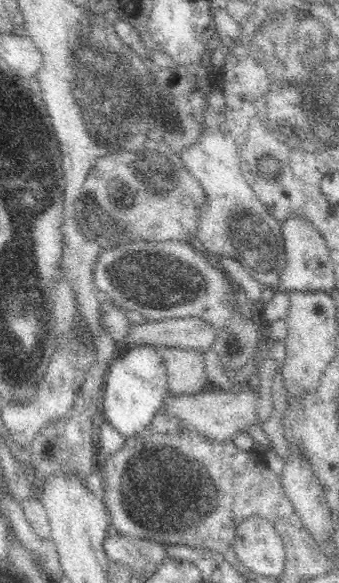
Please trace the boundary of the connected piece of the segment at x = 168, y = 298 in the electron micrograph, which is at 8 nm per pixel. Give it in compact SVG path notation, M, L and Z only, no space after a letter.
M167 240L157 244L133 242L133 244L101 249L98 260L95 260L93 279L102 299L111 301L111 304L121 310L139 314L145 321L198 318L210 324L216 332L211 349L217 353L225 370L231 368L236 371L245 366L258 345L262 323L259 319L241 314L242 305L237 295L239 289L234 286L213 257L207 256L205 252L197 250L187 242L181 240L177 242Z

